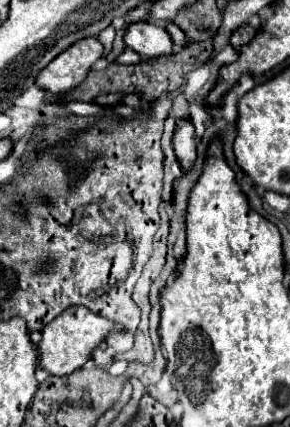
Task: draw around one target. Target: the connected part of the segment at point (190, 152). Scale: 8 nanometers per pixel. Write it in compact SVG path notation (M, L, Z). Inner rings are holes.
M183 121L183 125L179 125L179 129L175 129L173 149L175 149L177 161L181 163L181 167L191 169L191 165L197 157L197 153L195 153L195 127L191 121Z

